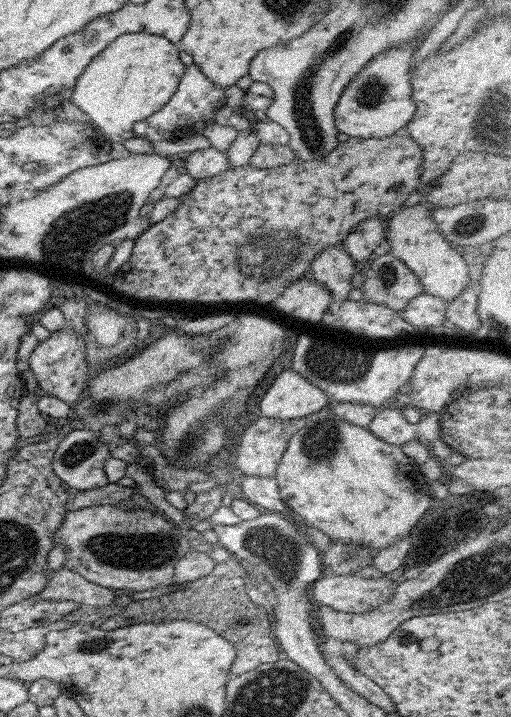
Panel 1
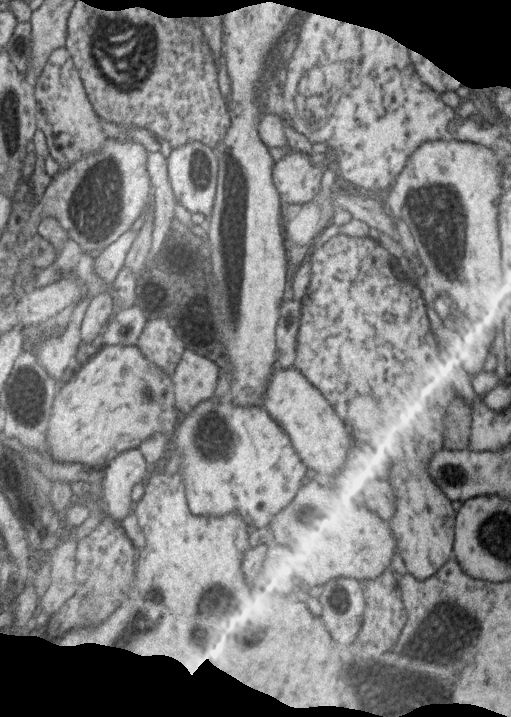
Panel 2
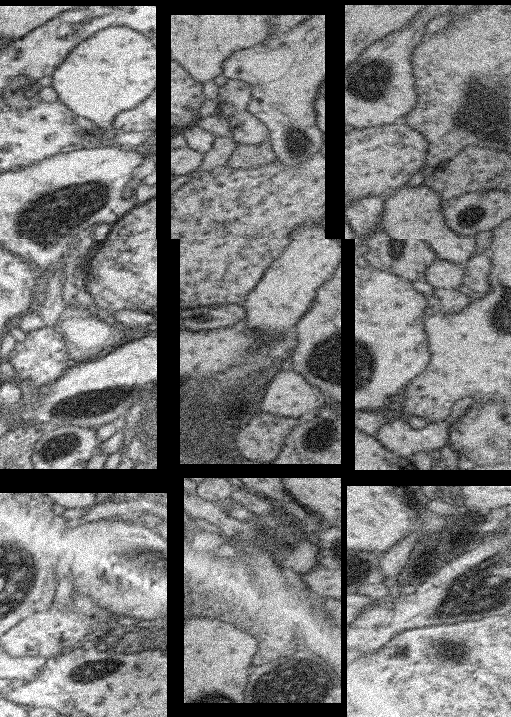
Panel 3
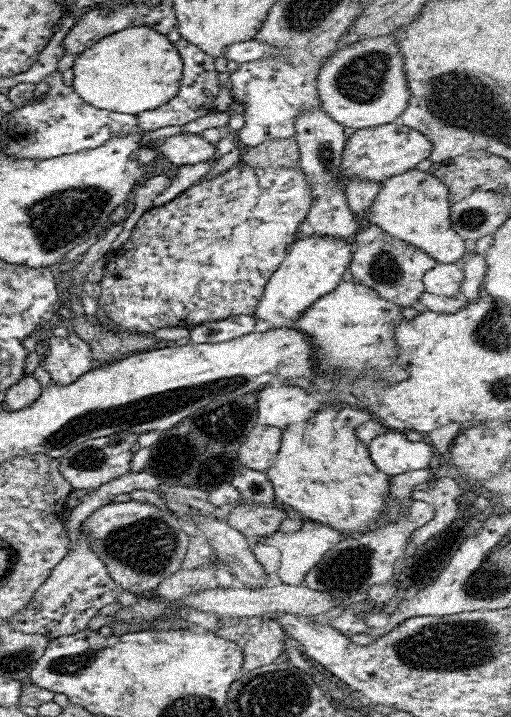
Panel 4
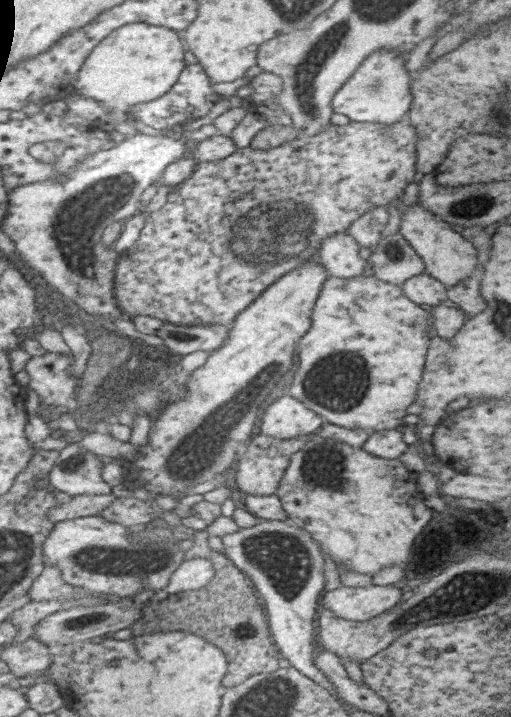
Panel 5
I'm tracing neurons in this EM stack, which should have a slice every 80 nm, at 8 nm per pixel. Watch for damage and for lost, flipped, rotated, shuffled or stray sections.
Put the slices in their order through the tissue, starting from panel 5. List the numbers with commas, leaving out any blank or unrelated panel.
5, 1, 3, 2, 4

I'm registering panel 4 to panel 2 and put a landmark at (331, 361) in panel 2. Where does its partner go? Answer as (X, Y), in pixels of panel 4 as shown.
(232, 282)

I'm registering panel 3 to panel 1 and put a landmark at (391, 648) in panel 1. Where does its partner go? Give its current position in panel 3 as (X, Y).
(389, 661)

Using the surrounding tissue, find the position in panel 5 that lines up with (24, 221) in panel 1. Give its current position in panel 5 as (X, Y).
(27, 200)

